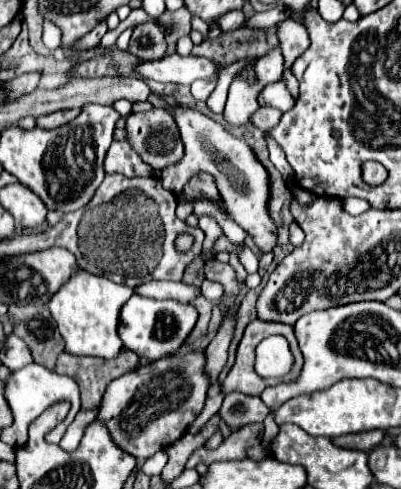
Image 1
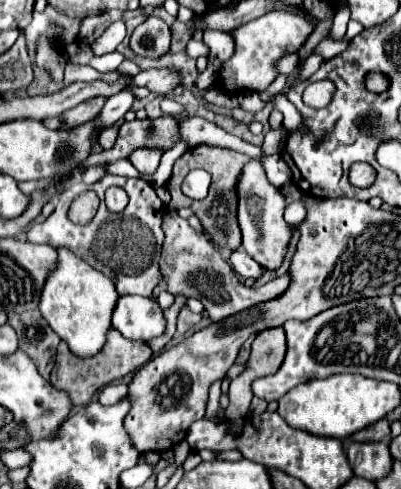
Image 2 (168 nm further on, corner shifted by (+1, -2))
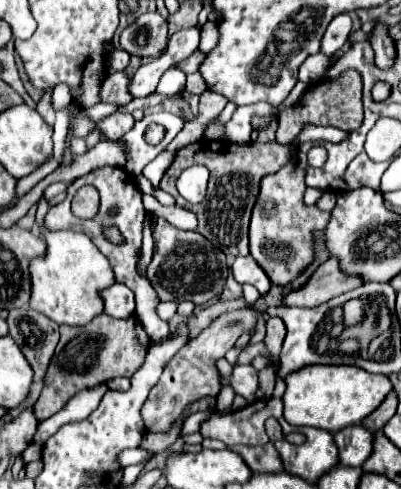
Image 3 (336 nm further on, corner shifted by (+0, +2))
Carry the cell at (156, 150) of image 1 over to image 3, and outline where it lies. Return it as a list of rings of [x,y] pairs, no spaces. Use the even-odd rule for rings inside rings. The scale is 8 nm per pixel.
[[[116,112],[112,116],[106,116],[98,122],[98,128],[102,134],[106,134],[110,140],[118,140],[120,136],[124,136],[130,128],[132,128],[134,120],[132,114],[124,114],[124,112]]]

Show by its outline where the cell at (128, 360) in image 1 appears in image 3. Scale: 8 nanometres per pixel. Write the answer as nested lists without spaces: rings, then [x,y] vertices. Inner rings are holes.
[[[102,314],[96,316],[96,320],[88,322],[84,328],[60,326],[60,342],[48,366],[44,378],[44,390],[38,402],[34,404],[36,418],[42,422],[54,416],[78,390],[92,388],[116,376],[130,378],[144,362],[148,346],[150,338],[144,332],[144,328],[140,328],[140,320],[136,320],[136,316],[130,316],[128,320],[116,320],[112,316]]]

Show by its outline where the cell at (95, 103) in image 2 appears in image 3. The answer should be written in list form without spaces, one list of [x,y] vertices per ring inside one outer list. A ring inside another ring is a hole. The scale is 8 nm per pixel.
[[[112,72],[106,78],[108,80],[104,80],[102,90],[100,90],[102,102],[112,102],[112,104],[118,104],[118,106],[126,106],[132,100],[132,94],[128,92],[130,78],[124,72]]]

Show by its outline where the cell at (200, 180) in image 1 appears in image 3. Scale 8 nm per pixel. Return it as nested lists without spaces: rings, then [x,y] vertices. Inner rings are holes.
[[[200,140],[186,148],[180,148],[174,156],[174,162],[166,170],[160,180],[160,190],[172,194],[176,204],[194,212],[198,216],[198,230],[204,238],[208,238],[216,248],[220,248],[228,258],[248,256],[248,224],[250,214],[256,204],[256,196],[260,192],[260,180],[284,164],[288,164],[294,156],[290,146],[282,146],[278,142],[248,142],[248,144],[232,144],[232,142],[210,142]],[[192,164],[202,164],[210,170],[210,186],[208,196],[202,204],[186,202],[176,190],[176,178],[180,172]]]

